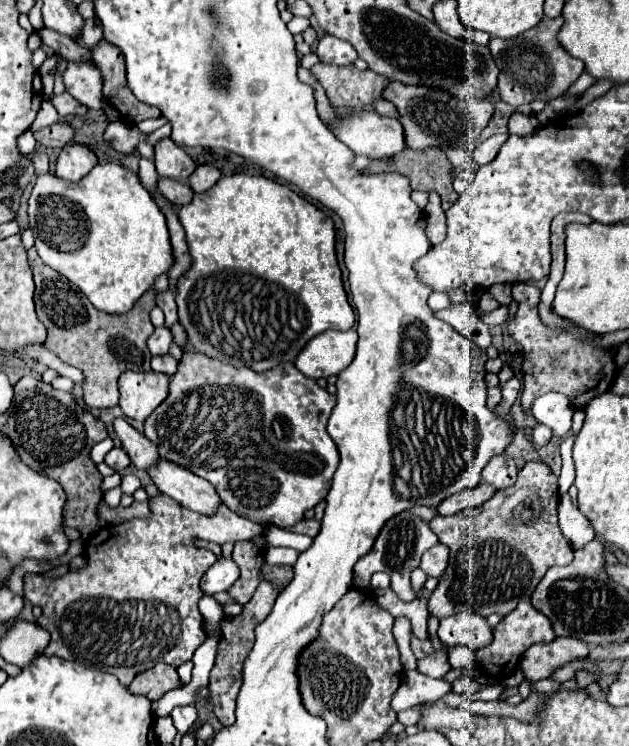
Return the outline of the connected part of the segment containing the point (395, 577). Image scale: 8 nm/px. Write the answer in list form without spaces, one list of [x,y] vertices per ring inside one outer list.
[[[409,510],[401,512],[399,516],[391,518],[379,532],[371,552],[367,556],[361,556],[359,562],[355,564],[355,580],[353,580],[353,586],[357,588],[367,588],[369,586],[369,578],[371,574],[375,572],[387,572],[389,578],[391,578],[391,590],[405,602],[413,600],[415,594],[411,590],[411,584],[409,584],[409,576],[411,576],[411,570],[419,566],[421,562],[421,556],[425,550],[429,550],[431,546],[435,546],[439,542],[439,538],[435,538],[435,534],[431,532],[429,528],[429,522],[425,522],[423,518],[411,514]]]

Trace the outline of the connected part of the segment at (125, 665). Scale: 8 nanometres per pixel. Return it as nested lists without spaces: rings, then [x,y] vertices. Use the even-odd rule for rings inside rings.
[[[165,494],[153,498],[149,518],[133,518],[117,526],[101,528],[89,540],[85,548],[87,566],[79,572],[67,572],[55,580],[47,580],[41,574],[25,576],[25,598],[29,598],[33,606],[43,608],[43,616],[37,622],[51,632],[51,642],[45,648],[45,654],[55,654],[83,666],[107,670],[125,686],[129,686],[139,672],[149,670],[159,662],[179,668],[181,664],[189,662],[195,650],[207,640],[207,634],[201,626],[197,600],[203,594],[199,580],[203,572],[215,564],[215,554],[205,548],[195,548],[193,538],[225,544],[249,540],[257,534],[263,534],[263,526],[231,512],[227,506],[221,506],[217,516],[201,516],[199,512],[179,506],[179,502]]]

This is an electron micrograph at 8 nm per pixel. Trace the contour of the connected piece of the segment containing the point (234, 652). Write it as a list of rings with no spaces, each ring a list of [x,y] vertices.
[[[263,580],[257,586],[253,598],[243,606],[243,612],[235,618],[225,618],[221,622],[221,640],[219,640],[219,648],[217,648],[215,666],[211,670],[207,702],[211,706],[211,712],[217,716],[217,720],[223,726],[231,726],[235,722],[235,698],[237,698],[237,692],[243,684],[243,662],[255,644],[255,626],[259,626],[269,616],[269,612],[273,610],[275,598],[277,598],[275,588]]]

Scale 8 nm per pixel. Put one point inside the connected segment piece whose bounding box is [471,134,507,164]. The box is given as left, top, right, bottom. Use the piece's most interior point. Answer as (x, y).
(487, 150)

